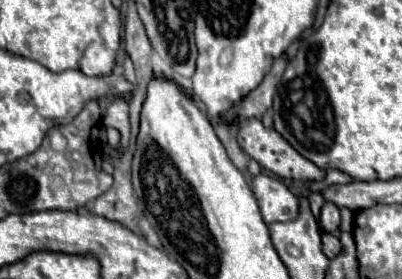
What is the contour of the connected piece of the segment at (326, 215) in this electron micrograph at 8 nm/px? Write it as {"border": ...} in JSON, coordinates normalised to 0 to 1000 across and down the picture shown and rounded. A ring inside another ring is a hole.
{"border":[[[808,724],[808,738],[799,746],[799,810],[808,832],[828,832],[843,817],[848,803],[848,774],[843,774],[843,746],[823,724]]]}

